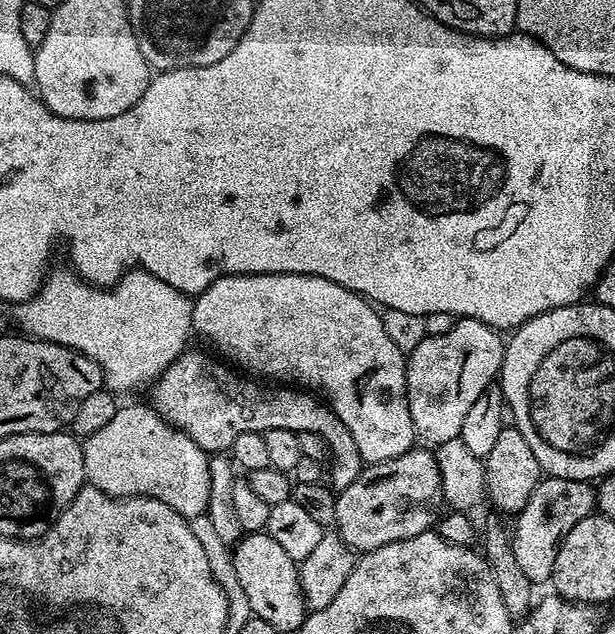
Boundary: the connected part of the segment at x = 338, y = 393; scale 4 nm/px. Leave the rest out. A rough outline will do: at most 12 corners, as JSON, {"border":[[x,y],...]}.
{"border":[[225,274],[196,335],[327,394],[364,463],[412,449],[404,351],[364,295]]}

